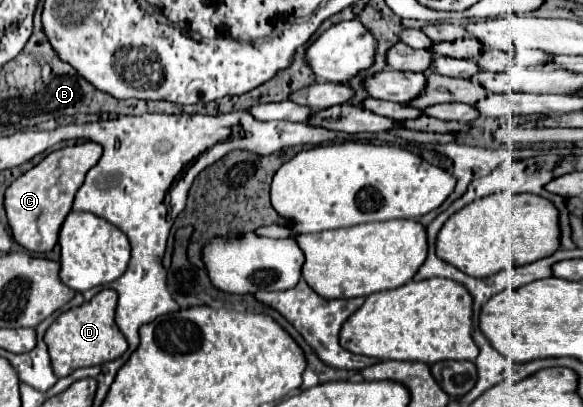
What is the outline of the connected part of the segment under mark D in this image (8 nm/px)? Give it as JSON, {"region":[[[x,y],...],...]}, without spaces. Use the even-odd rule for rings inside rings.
{"region":[[[103,289],[91,301],[73,307],[61,313],[45,333],[45,343],[49,347],[51,365],[57,377],[67,377],[75,369],[101,365],[105,361],[117,359],[127,351],[127,339],[115,325],[115,309],[117,309],[117,293],[113,289]]]}

